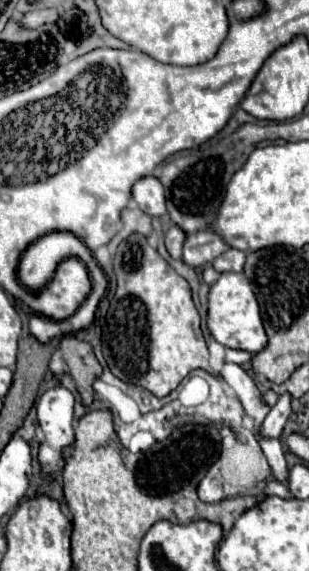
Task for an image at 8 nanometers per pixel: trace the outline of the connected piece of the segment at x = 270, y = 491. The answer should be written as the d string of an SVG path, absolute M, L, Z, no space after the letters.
M268 479L266 481L266 487L264 487L264 493L266 495L276 495L276 497L282 497L282 499L290 499L292 495L290 493L286 493L288 489L284 489L284 485L280 485L278 481L274 481L274 479Z

